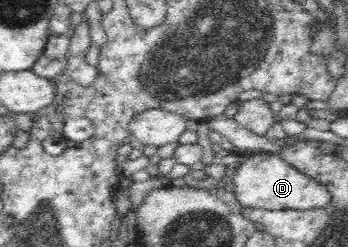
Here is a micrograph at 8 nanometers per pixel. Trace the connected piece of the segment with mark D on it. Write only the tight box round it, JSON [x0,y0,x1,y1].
[230,152,329,212]

